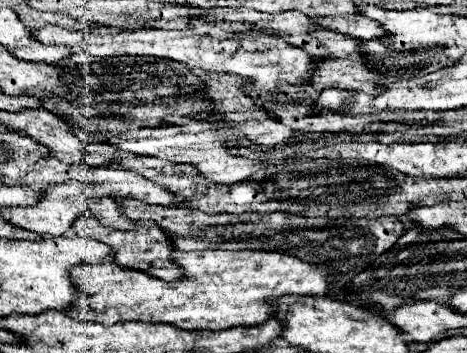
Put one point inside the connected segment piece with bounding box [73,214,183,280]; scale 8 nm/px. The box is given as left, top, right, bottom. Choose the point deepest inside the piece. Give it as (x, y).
(146, 248)

